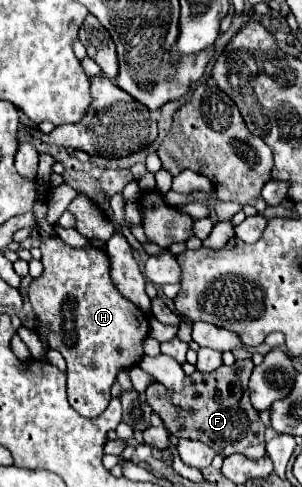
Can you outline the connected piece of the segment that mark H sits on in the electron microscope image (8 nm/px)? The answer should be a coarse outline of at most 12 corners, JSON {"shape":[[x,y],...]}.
{"shape":[[41,242],[29,286],[69,404],[103,414],[149,318],[99,248]]}

